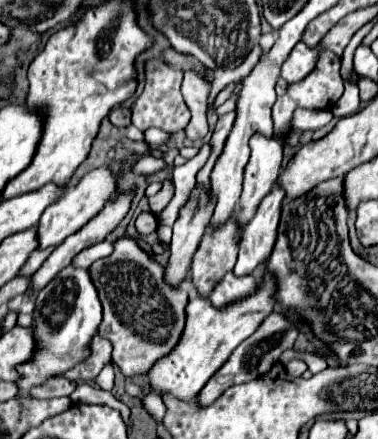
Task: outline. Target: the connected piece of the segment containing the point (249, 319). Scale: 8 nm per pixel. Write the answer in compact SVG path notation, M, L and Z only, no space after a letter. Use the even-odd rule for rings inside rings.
M264 273L264 281L252 297L228 305L226 309L214 309L212 303L204 297L192 297L186 305L186 325L180 341L172 353L164 355L156 365L146 373L146 383L152 393L170 393L178 401L192 401L206 381L224 365L232 351L250 337L256 327L272 313L274 307L274 279Z

